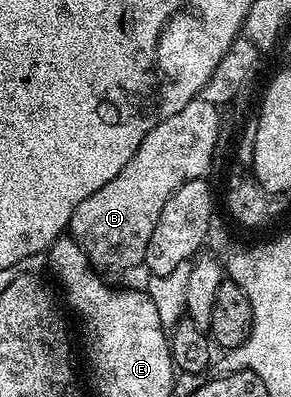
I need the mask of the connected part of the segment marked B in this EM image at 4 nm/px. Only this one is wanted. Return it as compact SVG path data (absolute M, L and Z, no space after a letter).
M203 98L191 100L178 114L166 118L166 122L158 122L146 138L142 138L142 146L134 150L134 158L118 170L115 178L110 178L102 190L94 190L86 202L74 210L70 218L67 231L72 239L78 242L78 246L88 256L97 269L104 268L140 268L144 263L146 246L150 242L150 234L154 234L154 225L158 223L158 214L162 214L162 206L170 202L170 194L178 190L187 180L203 180L212 168L212 159L216 156L216 143L220 140L220 116L217 105L206 102Z

